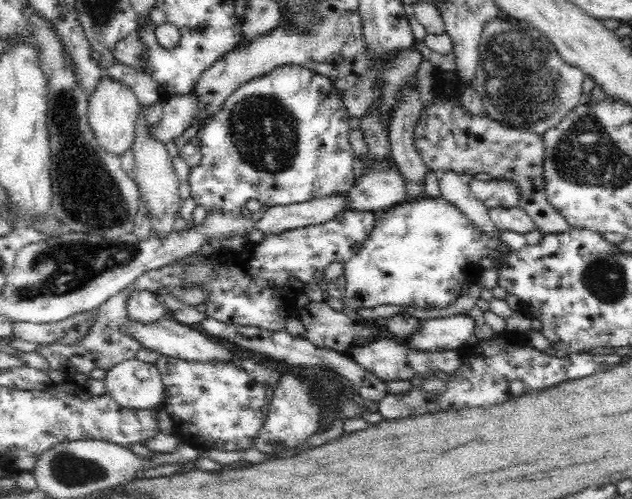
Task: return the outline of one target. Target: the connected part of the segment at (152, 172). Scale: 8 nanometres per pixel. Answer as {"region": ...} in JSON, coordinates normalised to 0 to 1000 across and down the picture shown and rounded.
{"region":[[[223,212],[220,220],[220,238],[215,246],[215,269],[207,291],[210,313],[214,319],[214,335],[210,355],[217,367],[220,385],[228,393],[234,417],[237,417],[237,433],[241,433],[241,451],[252,465],[253,475],[259,475],[267,463],[267,451],[274,443],[278,423],[283,423],[288,401],[282,393],[283,359],[278,355],[272,335],[272,323],[263,307],[263,297],[250,287],[233,267],[231,248],[228,248],[228,226],[231,212]]]}

